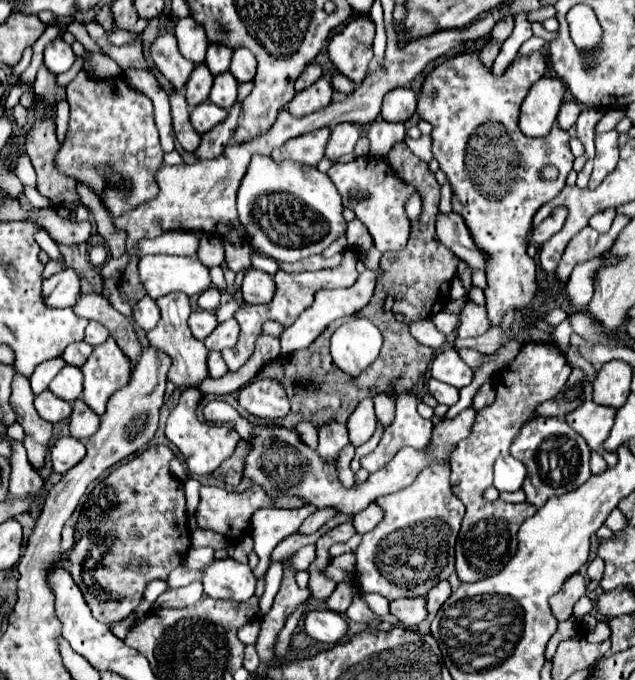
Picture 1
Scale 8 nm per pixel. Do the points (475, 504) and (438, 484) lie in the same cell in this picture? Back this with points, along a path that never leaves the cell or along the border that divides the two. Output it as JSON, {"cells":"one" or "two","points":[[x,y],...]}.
{"cells":"two","points":[[449,460],[451,465],[449,482],[453,494],[464,503],[466,508],[455,546],[455,572]]}

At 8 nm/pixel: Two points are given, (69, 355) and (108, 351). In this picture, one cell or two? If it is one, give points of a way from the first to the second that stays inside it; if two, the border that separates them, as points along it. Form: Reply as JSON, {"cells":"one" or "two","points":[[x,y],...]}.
{"cells":"two","points":[[81,368],[82,365],[84,365],[84,363],[86,363],[86,361],[88,360],[88,357],[90,357],[90,355],[92,354],[93,348]]}

